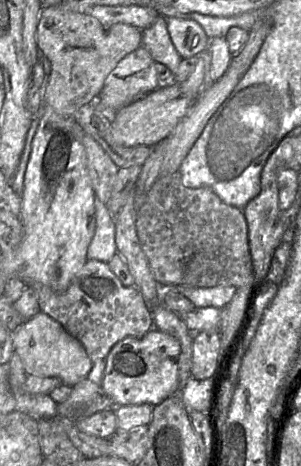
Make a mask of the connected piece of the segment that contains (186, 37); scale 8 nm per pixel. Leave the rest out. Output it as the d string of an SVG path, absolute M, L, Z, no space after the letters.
M167 17L166 24L169 36L182 58L199 56L208 48L210 38L196 21Z

